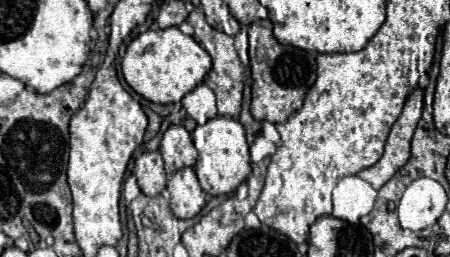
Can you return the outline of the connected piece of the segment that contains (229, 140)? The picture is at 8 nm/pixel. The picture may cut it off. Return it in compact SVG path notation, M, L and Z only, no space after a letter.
M214 117L204 125L198 125L192 133L194 145L198 149L198 163L194 171L202 189L210 195L228 195L234 193L236 187L248 179L252 163L248 153L248 143L244 135L244 127L232 117Z

